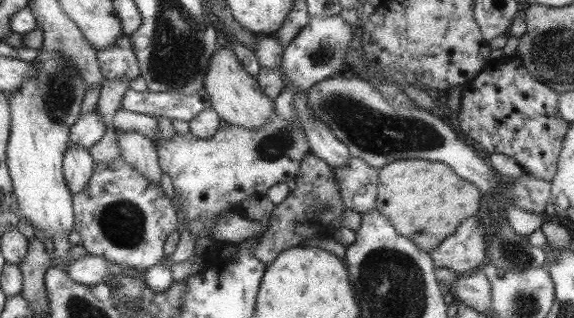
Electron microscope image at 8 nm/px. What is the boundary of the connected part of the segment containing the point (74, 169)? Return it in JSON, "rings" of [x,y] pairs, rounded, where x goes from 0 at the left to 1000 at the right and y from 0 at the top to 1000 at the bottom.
{"rings":[[[120,447],[110,494],[108,535],[113,582],[120,588],[124,613],[153,591],[162,531],[162,494],[155,484],[155,469],[139,465]]]}

